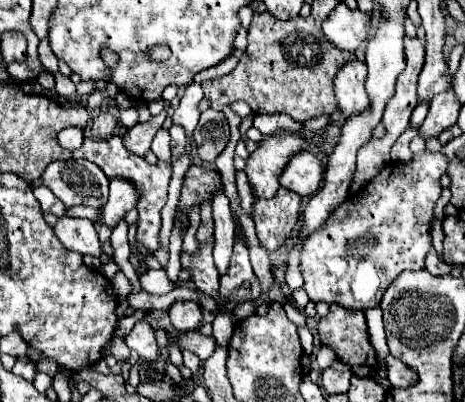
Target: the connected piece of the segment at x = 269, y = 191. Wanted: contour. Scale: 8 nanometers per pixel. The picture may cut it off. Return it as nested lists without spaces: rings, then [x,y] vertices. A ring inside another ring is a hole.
[[[277,132],[267,136],[261,146],[247,158],[245,174],[253,188],[253,196],[273,198],[279,188],[279,170],[287,166],[291,154],[309,148],[309,142],[299,138],[297,134]]]

